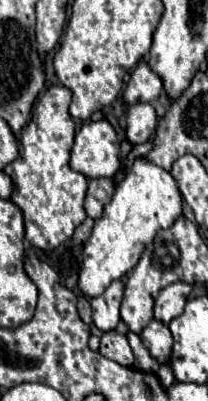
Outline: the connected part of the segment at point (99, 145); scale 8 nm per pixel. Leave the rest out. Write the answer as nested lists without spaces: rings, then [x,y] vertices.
[[[109,121],[83,123],[75,135],[71,151],[71,169],[83,173],[87,179],[113,177],[121,167],[119,163],[119,141]]]

